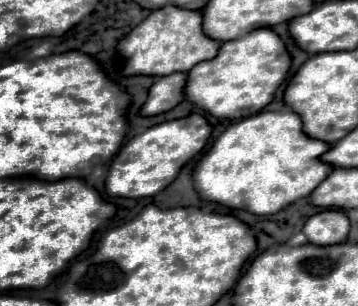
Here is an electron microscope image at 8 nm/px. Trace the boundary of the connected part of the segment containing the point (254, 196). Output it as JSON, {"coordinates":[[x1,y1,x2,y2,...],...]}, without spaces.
{"coordinates":[[260,112,256,116,230,124,214,140,212,148,208,150,208,156,202,156,194,170,194,184,198,194,206,200,224,204,228,208,248,210,258,216,276,214,288,208,292,202,310,196,310,192,314,192,314,188,318,188,318,184,322,184,322,180,326,180,326,176,334,170,330,168,330,164,318,164,318,156,322,156,326,148,330,148,328,142,310,138,302,130,302,118,296,112]]}

